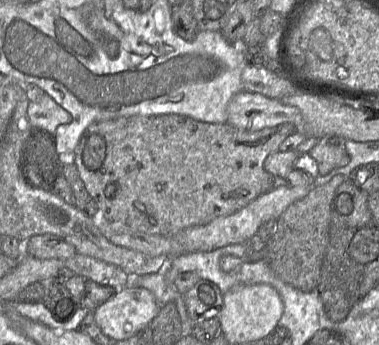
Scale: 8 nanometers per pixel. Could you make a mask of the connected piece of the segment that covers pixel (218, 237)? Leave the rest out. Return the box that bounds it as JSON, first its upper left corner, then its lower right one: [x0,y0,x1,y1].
[173,151,313,252]

